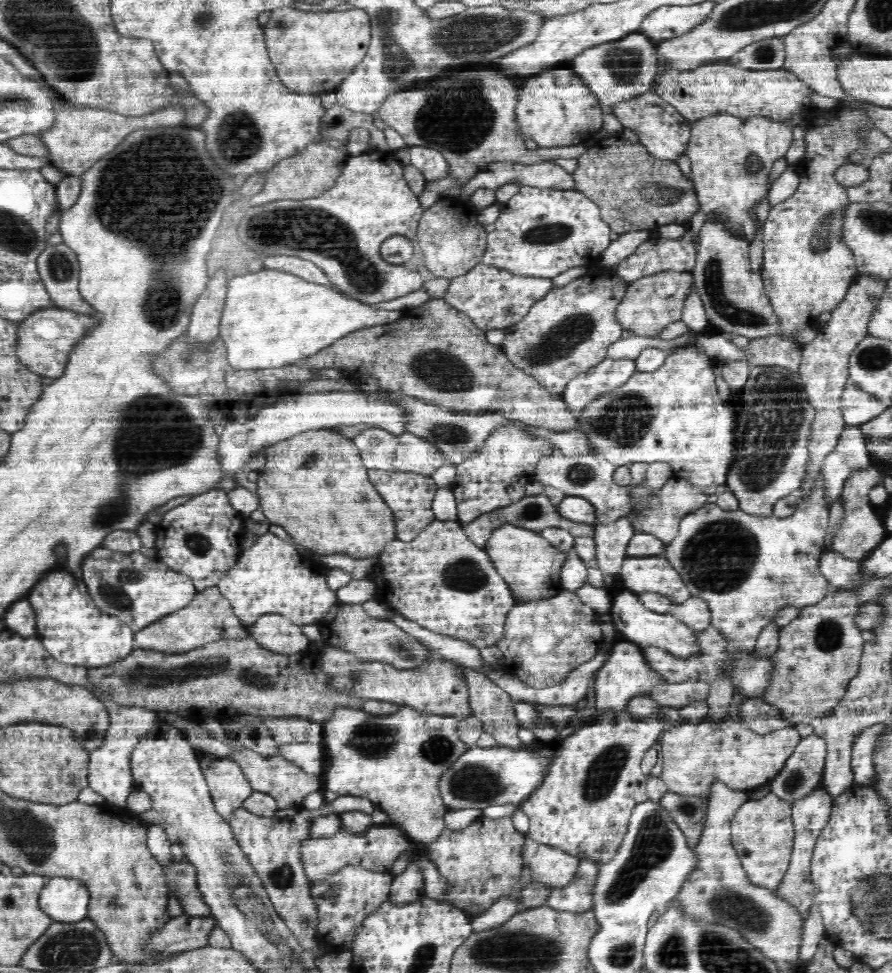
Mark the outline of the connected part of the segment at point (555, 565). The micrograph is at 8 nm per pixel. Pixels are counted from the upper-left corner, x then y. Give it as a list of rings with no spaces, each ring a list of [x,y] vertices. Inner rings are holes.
[[[506,523],[490,533],[484,548],[500,576],[512,586],[517,602],[544,600],[556,596],[564,589],[561,570],[567,553],[551,545],[541,533]]]

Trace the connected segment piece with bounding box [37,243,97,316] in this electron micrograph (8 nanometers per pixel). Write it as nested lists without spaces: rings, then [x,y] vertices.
[[[66,244],[46,245],[37,259],[41,281],[48,289],[54,306],[78,314],[95,316],[97,309],[90,307],[78,291],[79,264],[76,253]]]

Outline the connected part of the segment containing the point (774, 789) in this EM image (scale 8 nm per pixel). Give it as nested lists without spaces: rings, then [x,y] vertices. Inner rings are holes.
[[[814,733],[807,736],[807,738],[801,739],[794,748],[791,758],[786,761],[785,767],[778,772],[777,778],[769,785],[769,791],[778,796],[780,800],[788,803],[788,805],[792,805],[796,799],[801,799],[817,785],[821,784],[826,756],[826,742],[814,735]]]

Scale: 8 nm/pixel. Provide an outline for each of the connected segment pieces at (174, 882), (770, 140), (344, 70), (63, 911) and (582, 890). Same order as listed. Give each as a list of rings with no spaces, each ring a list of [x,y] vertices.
[[[185,859],[164,866],[163,876],[167,880],[167,888],[170,888],[172,896],[180,900],[188,916],[201,918],[209,916],[211,912],[203,902],[195,875],[195,869]]]
[[[714,113],[691,123],[690,140],[687,141],[687,158],[691,161],[691,176],[701,212],[706,223],[718,223],[730,235],[752,243],[759,232],[751,211],[769,195],[768,176],[778,158],[784,158],[793,143],[790,125],[765,116],[737,117],[730,113]]]
[[[283,5],[271,11],[263,35],[280,80],[297,93],[320,95],[335,88],[362,62],[371,41],[371,22],[361,7],[344,11],[300,11]]]
[[[52,877],[44,886],[38,904],[52,920],[75,923],[86,919],[92,892],[77,877]]]
[[[592,859],[579,861],[575,877],[562,888],[553,888],[546,905],[554,910],[582,914],[593,907],[592,888],[599,871],[599,864]]]

